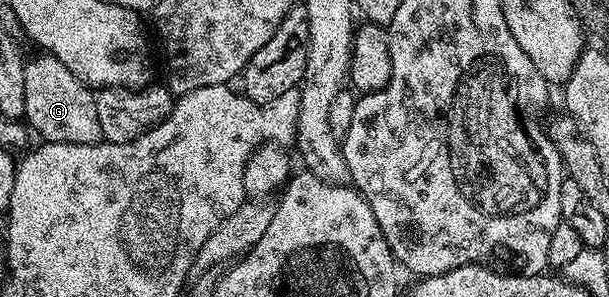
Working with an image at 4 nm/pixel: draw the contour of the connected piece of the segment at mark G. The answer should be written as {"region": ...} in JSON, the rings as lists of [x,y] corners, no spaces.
{"region":[[[38,54],[35,60],[27,59],[24,70],[24,120],[43,137],[43,141],[52,144],[96,144],[102,140],[100,118],[96,116],[95,93],[90,85],[80,82],[64,62],[49,54]]]}

